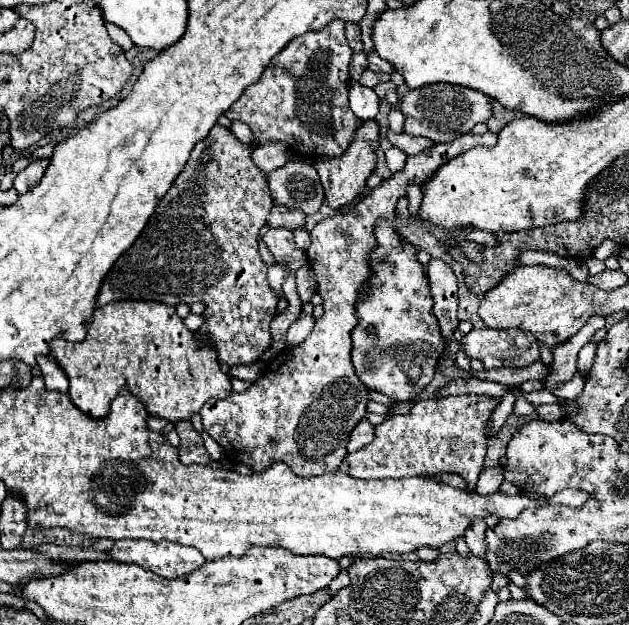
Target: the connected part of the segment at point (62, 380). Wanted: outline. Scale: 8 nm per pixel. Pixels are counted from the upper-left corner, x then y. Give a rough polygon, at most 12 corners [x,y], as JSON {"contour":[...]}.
{"contour":[[51,356],[37,364],[45,388],[67,392],[69,380]]}

